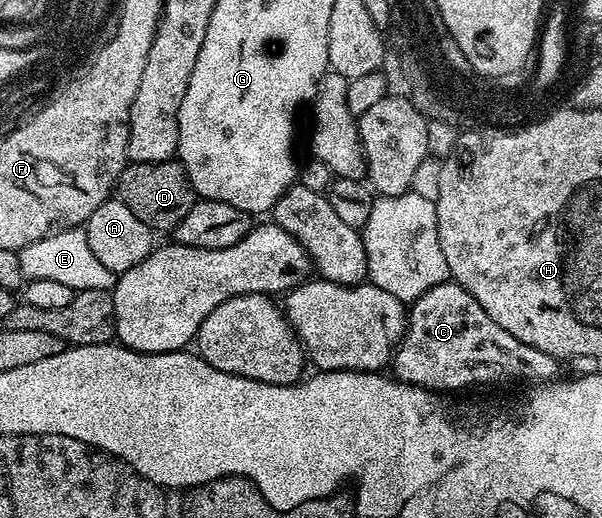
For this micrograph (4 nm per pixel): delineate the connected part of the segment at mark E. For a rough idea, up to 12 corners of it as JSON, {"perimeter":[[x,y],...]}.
{"perimeter":[[83,227],[19,249],[25,281],[77,293],[115,288]]}

